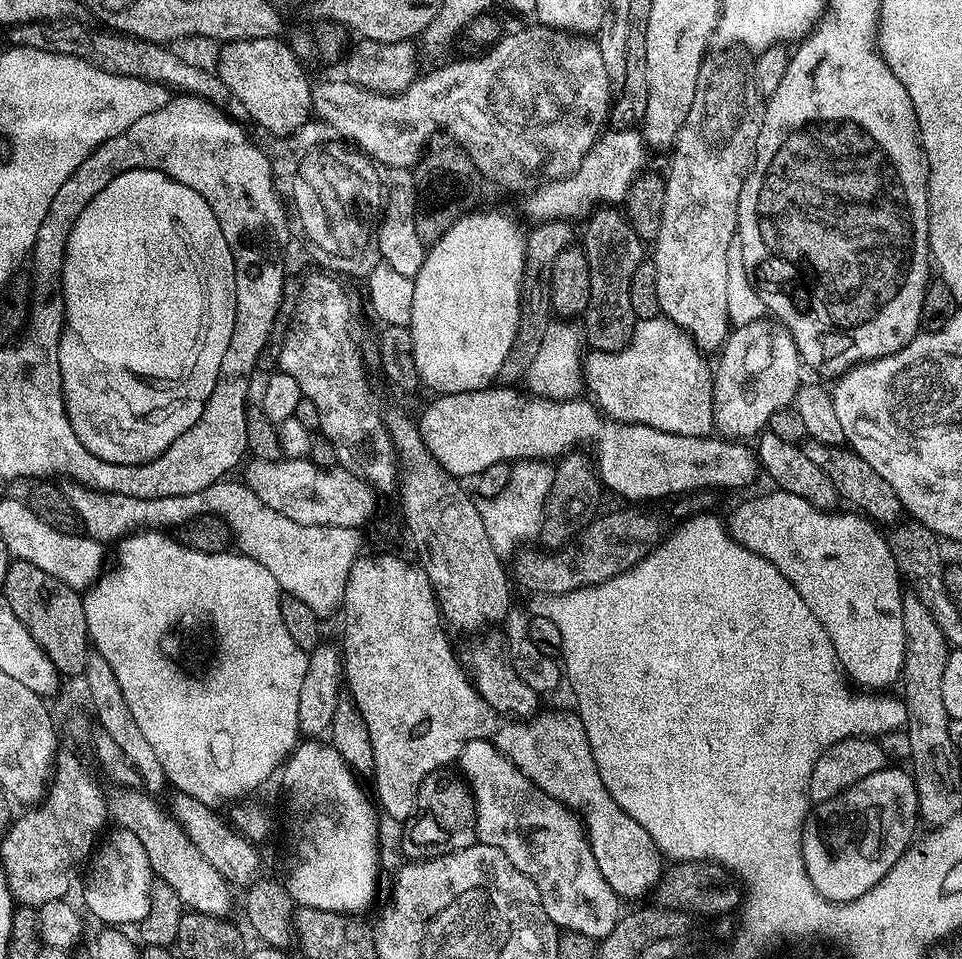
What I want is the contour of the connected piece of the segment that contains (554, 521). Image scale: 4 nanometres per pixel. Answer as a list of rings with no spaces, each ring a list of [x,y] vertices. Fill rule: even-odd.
[[[572,450],[555,465],[554,486],[544,507],[544,521],[540,527],[539,543],[548,550],[560,550],[580,535],[592,520],[595,520],[600,508],[602,481],[599,471],[591,459],[579,456],[579,451]],[[600,508],[600,509],[599,509]],[[565,543],[565,544],[564,544]]]

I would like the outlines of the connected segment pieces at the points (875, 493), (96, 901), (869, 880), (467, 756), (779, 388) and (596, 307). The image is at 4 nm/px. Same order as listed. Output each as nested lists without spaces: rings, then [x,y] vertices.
[[[811,438],[805,439],[802,447],[806,458],[810,458],[810,462],[814,462],[814,466],[820,467],[828,475],[830,482],[834,482],[837,497],[843,503],[844,500],[848,503],[845,505],[859,510],[869,520],[880,526],[888,523],[891,525],[901,519],[902,509],[898,494],[894,494],[893,488],[886,483],[886,478],[874,474],[870,462],[863,460],[857,452],[847,446],[823,444]]]
[[[119,826],[113,829],[99,841],[91,857],[92,869],[84,884],[84,904],[94,919],[101,920],[101,925],[139,926],[150,911],[150,890],[154,879],[150,858],[146,858],[142,842],[138,842],[130,830]]]
[[[879,768],[834,798],[819,801],[815,808],[816,816],[809,815],[804,825],[804,865],[814,890],[834,902],[862,898],[866,890],[895,868],[917,835],[918,794],[911,771],[905,769]]]
[[[471,740],[466,742],[466,746],[462,750],[458,761],[459,771],[468,782],[469,788],[472,789],[472,797],[476,799],[476,839],[486,846],[494,846],[498,850],[502,850],[502,854],[506,854],[506,858],[510,858],[510,862],[514,862],[514,866],[518,866],[518,870],[522,870],[522,874],[526,874],[538,886],[538,894],[542,898],[542,906],[546,910],[546,914],[556,923],[556,927],[566,932],[577,932],[578,934],[586,934],[591,940],[597,942],[603,940],[606,934],[610,934],[610,930],[614,930],[616,923],[620,921],[622,915],[621,897],[616,895],[614,890],[610,890],[610,882],[606,882],[606,878],[602,876],[602,870],[598,870],[598,862],[594,858],[594,850],[588,841],[588,833],[584,826],[584,821],[573,809],[568,808],[562,802],[558,802],[554,798],[550,798],[550,794],[546,794],[534,782],[530,782],[526,778],[526,774],[522,774],[522,770],[518,770],[518,766],[514,766],[514,762],[510,757],[504,755],[499,747],[495,748],[492,740]]]
[[[772,318],[750,322],[750,326],[732,328],[723,348],[719,349],[720,361],[714,364],[712,378],[712,423],[715,431],[724,438],[755,437],[765,431],[770,414],[779,408],[787,408],[796,399],[796,391],[802,387],[800,368],[802,361],[794,338],[784,325]]]
[[[601,206],[587,217],[584,228],[584,241],[582,247],[586,254],[586,262],[590,262],[590,302],[588,308],[582,314],[584,320],[582,335],[589,349],[597,352],[617,352],[628,345],[628,340],[634,334],[638,323],[634,314],[634,306],[630,306],[630,278],[634,278],[634,270],[638,270],[640,264],[645,263],[645,241],[632,229],[625,213],[616,206]]]

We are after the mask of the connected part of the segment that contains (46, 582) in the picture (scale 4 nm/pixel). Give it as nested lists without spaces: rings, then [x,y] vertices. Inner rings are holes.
[[[13,559],[8,565],[2,594],[10,602],[14,614],[18,614],[33,638],[43,646],[61,677],[83,677],[90,655],[90,637],[81,593],[66,586],[66,582],[46,574],[46,570],[38,570],[38,566],[25,560]]]

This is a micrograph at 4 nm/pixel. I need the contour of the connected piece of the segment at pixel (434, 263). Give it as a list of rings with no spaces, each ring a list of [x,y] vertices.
[[[477,210],[468,213],[458,222],[454,222],[454,226],[450,226],[450,230],[446,230],[446,234],[442,234],[442,238],[425,251],[422,270],[418,270],[418,274],[414,277],[414,310],[412,311],[412,323],[410,325],[414,362],[420,375],[420,383],[425,389],[427,387],[433,388],[433,393],[445,396],[462,394],[463,392],[487,388],[499,377],[502,362],[506,362],[506,358],[514,346],[514,338],[520,325],[520,283],[524,277],[525,239],[525,233],[523,231],[520,233],[519,226],[510,217],[503,216],[500,212]]]

